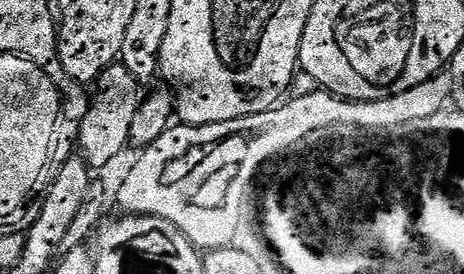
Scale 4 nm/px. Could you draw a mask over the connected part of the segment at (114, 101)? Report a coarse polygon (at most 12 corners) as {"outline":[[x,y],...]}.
{"outline":[[116,62],[93,85],[79,144],[92,169],[128,147],[141,84]]}

